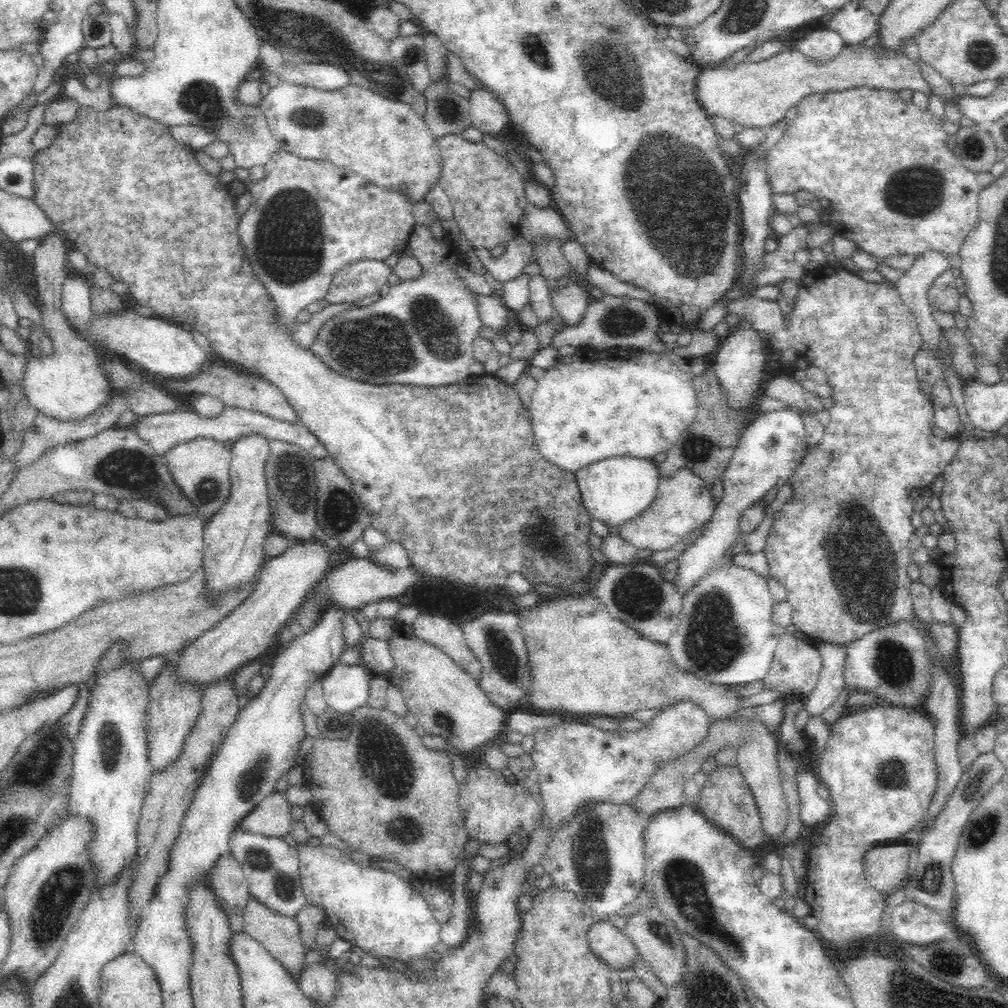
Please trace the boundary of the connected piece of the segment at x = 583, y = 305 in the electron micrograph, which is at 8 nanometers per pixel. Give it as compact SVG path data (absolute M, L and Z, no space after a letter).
M545 279L550 293L550 304L563 325L577 323L584 316L590 303L586 290L579 281L558 284L557 279Z

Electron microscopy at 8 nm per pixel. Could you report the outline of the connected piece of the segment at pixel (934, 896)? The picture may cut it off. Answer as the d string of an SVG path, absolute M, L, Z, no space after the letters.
M988 752L980 754L978 760L974 762L973 768L963 777L960 778L956 792L952 794L952 798L948 800L948 806L944 808L944 812L940 814L940 818L936 820L936 824L930 828L930 832L926 834L922 843L916 848L919 852L918 863L915 868L912 880L908 884L904 883L904 892L906 898L924 904L928 908L936 911L950 926L953 931L952 936L959 938L966 945L970 946L974 956L985 964L982 951L974 939L972 933L968 933L964 927L960 927L956 923L956 904L958 904L958 890L956 890L956 877L952 866L960 836L964 825L968 822L972 809L982 800L982 797L1002 778L1006 775L1006 769L998 762L998 759Z

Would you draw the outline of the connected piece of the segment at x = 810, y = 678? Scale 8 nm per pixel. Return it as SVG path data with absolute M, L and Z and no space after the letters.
M786 630L776 645L766 676L760 679L760 692L774 692L780 697L792 694L808 695L814 688L821 671L821 656L813 643L802 634Z

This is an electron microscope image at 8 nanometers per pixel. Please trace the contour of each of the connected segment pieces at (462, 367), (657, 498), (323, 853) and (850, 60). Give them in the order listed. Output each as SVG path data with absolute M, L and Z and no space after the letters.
M416 225L408 244L408 248L412 248L414 255L424 265L426 274L416 280L402 280L370 305L336 313L321 322L307 348L309 354L316 356L329 370L340 376L370 384L434 388L458 384L470 378L468 367L474 358L472 341L478 336L477 328L481 320L470 299L470 290L450 271L458 262L456 247L452 243L448 246L448 242L451 242L449 238L445 244L431 242L428 231L428 228Z
M687 466L676 468L667 477L659 480L656 494L644 511L626 522L620 522L613 532L638 550L668 550L701 525L710 523L718 504L711 488L688 470Z
M302 843L296 845L296 849L300 858L300 881L308 903L318 903L324 909L327 923L335 928L337 936L352 941L361 954L371 952L404 961L410 957L424 959L433 953L432 948L439 942L441 924L425 898L411 889L409 881L380 867L359 866L350 856L340 856L338 850L322 848L321 845Z
M872 44L872 46L850 46L846 45L834 58L830 60L815 60L812 56L806 56L797 49L790 48L782 53L777 53L771 58L760 61L747 61L738 64L735 67L728 65L719 66L718 68L702 70L699 77L699 96L700 103L706 109L707 114L711 117L714 114L722 116L733 122L738 122L744 127L767 127L778 124L782 118L788 114L790 108L796 108L799 102L808 94L814 92L836 92L848 88L868 87L872 89L883 89L899 93L901 90L911 90L913 93L921 92L927 97L933 97L944 103L944 106L954 108L964 116L962 109L962 96L951 91L944 97L930 86L924 76L922 76L919 66L914 60L906 56L901 48L893 48L886 44Z

